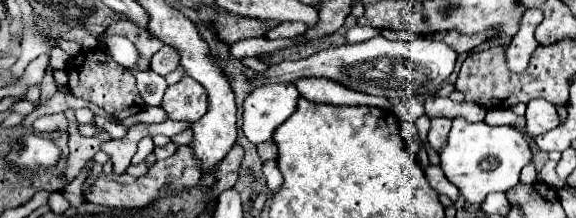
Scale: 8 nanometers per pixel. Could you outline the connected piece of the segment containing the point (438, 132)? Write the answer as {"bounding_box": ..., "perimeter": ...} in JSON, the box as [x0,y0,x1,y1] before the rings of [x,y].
{"bounding_box":[428,117,450,153],"perimeter":[[[444,117],[432,119],[432,127],[430,127],[430,133],[428,133],[428,143],[436,153],[440,153],[442,145],[446,145],[448,131],[450,131],[450,119],[444,119]]]}

